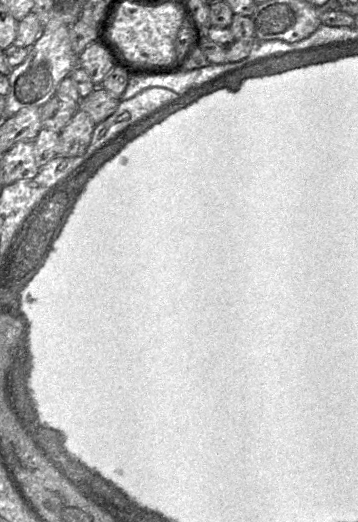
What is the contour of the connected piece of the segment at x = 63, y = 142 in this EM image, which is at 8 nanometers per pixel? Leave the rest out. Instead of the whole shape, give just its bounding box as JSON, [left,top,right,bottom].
[58,109,95,157]

